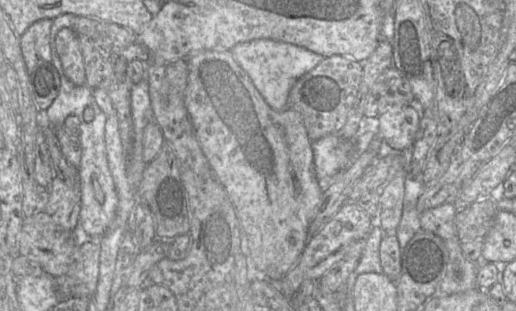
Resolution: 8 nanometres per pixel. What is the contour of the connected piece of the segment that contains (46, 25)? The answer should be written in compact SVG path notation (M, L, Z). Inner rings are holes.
M51 19L38 20L20 37L21 50L29 74L39 60L52 62L50 45L52 24Z

